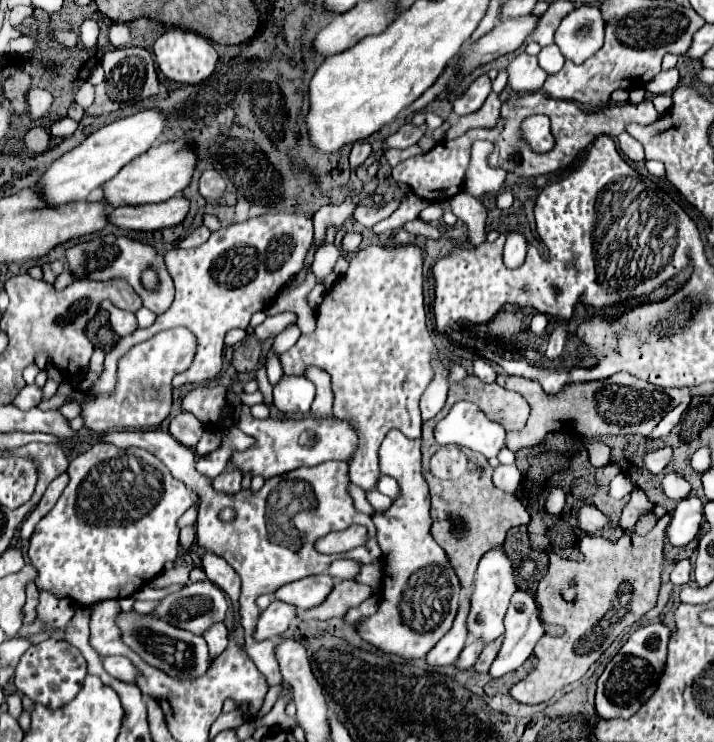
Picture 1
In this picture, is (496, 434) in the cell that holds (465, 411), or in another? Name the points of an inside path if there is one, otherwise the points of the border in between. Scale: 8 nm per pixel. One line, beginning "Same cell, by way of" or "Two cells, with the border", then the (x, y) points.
Same cell, by way of (458, 417)

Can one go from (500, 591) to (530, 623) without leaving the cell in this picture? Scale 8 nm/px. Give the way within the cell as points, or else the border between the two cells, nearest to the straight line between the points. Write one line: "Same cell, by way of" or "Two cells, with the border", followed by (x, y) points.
Two cells, with the border (503, 636), (503, 634), (505, 633), (505, 625), (503, 620), (506, 616), (509, 607), (509, 602), (511, 601), (512, 595), (520, 587)

